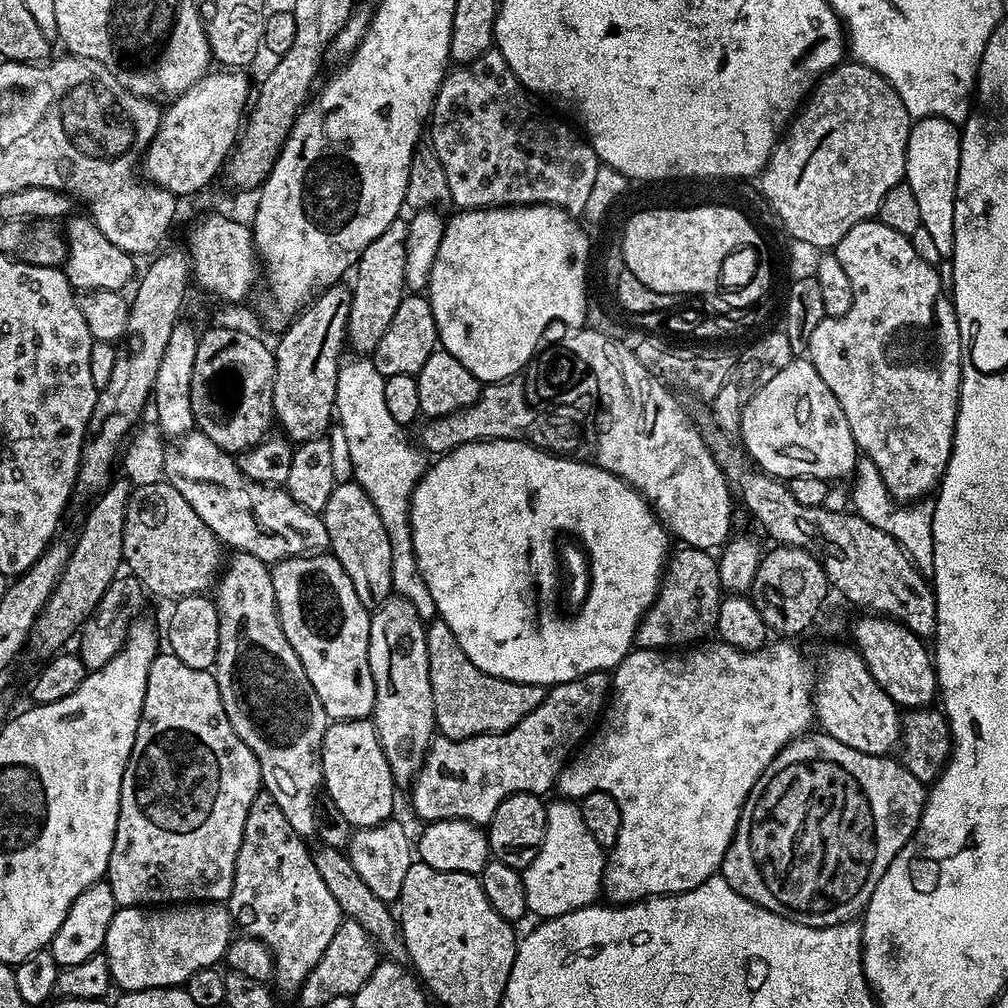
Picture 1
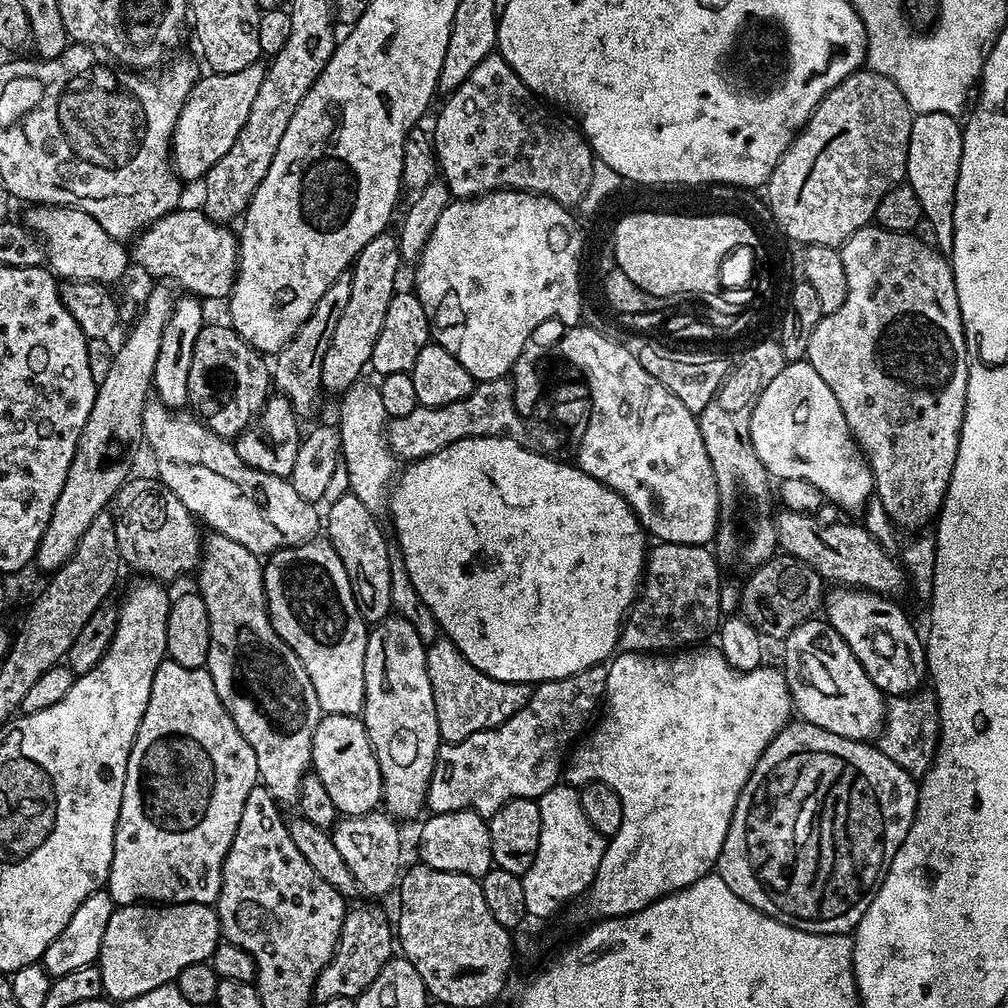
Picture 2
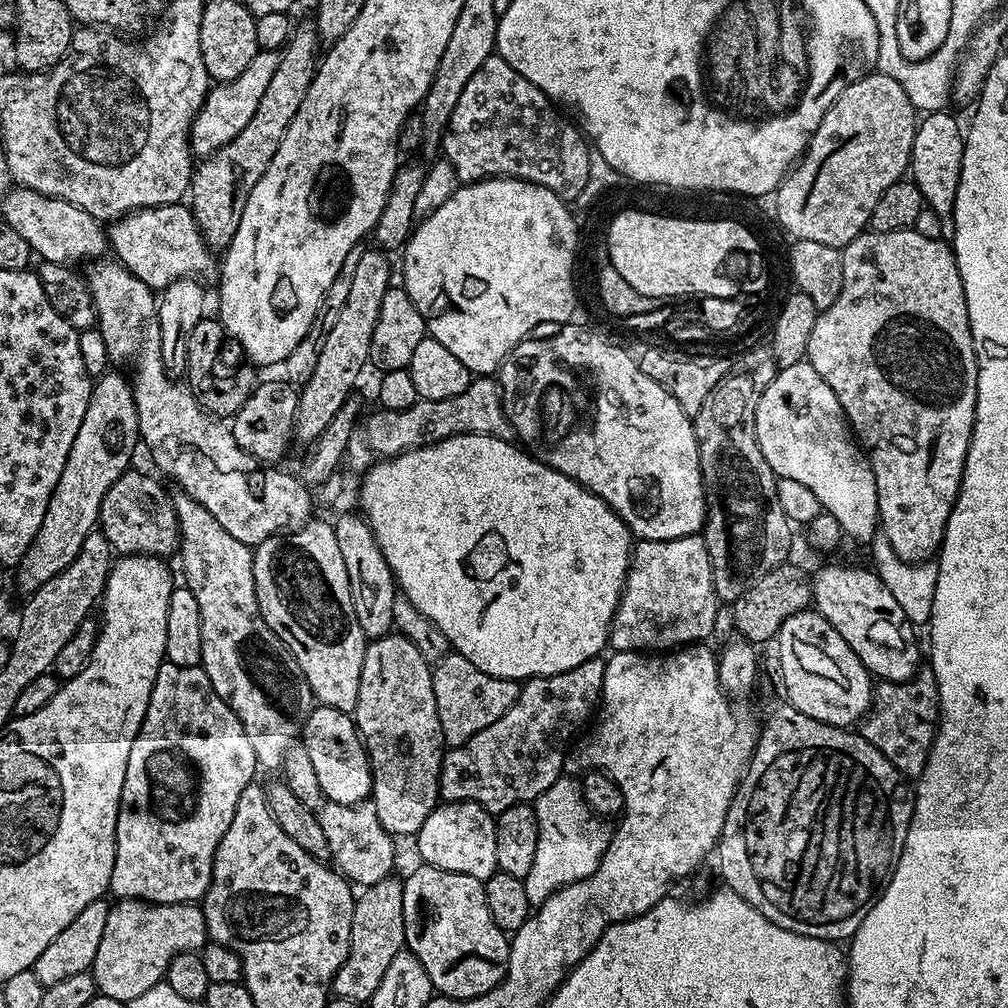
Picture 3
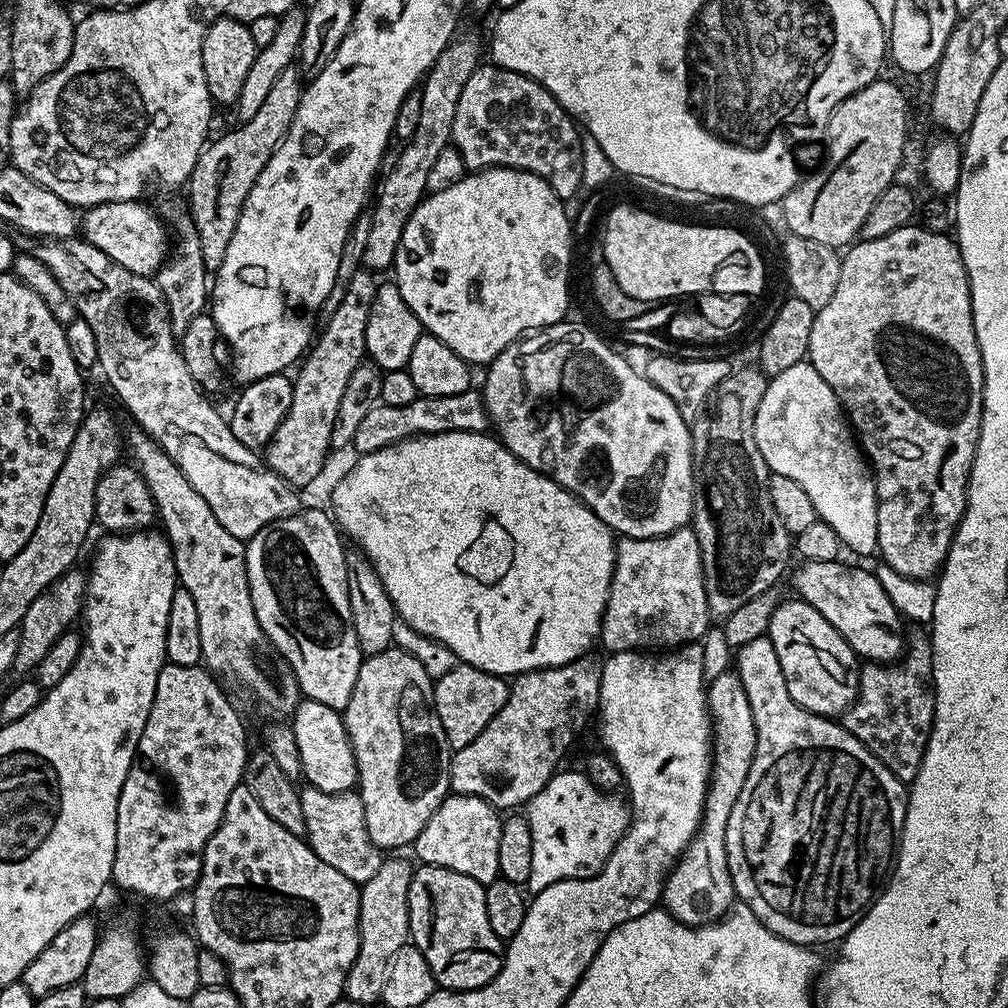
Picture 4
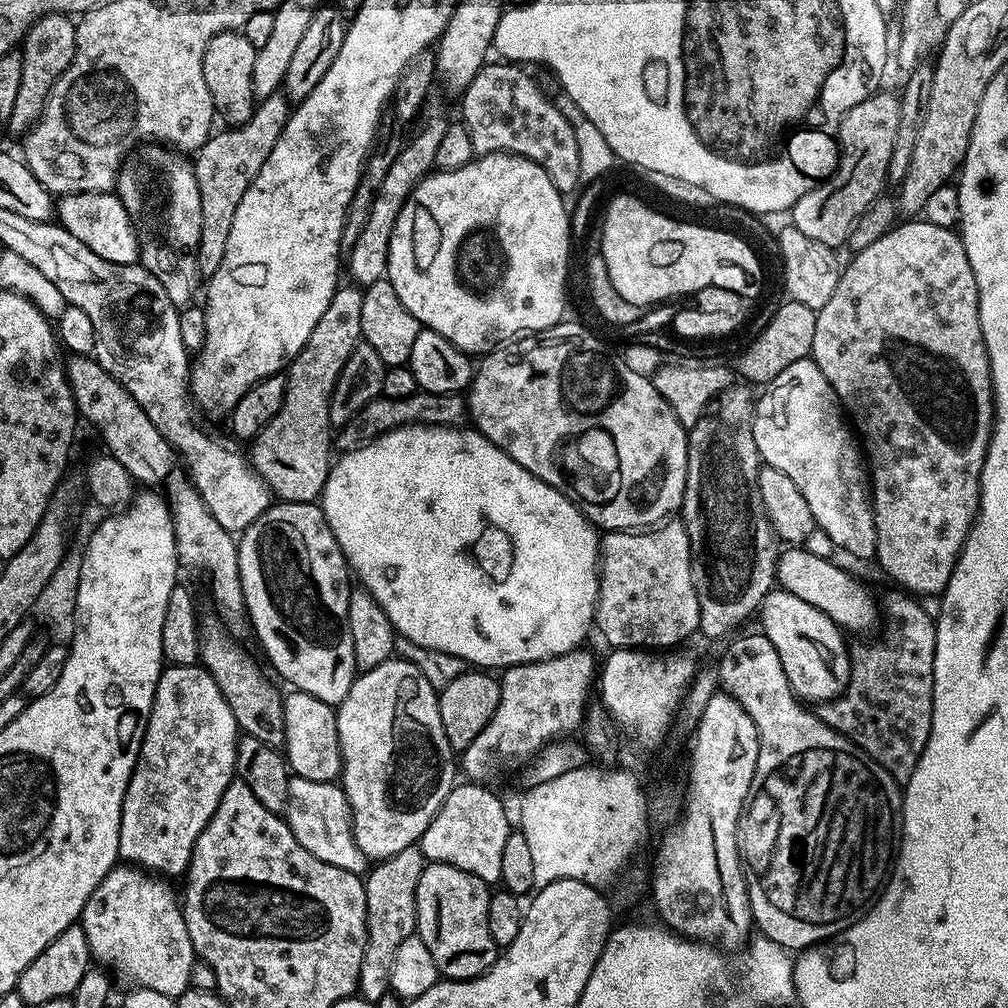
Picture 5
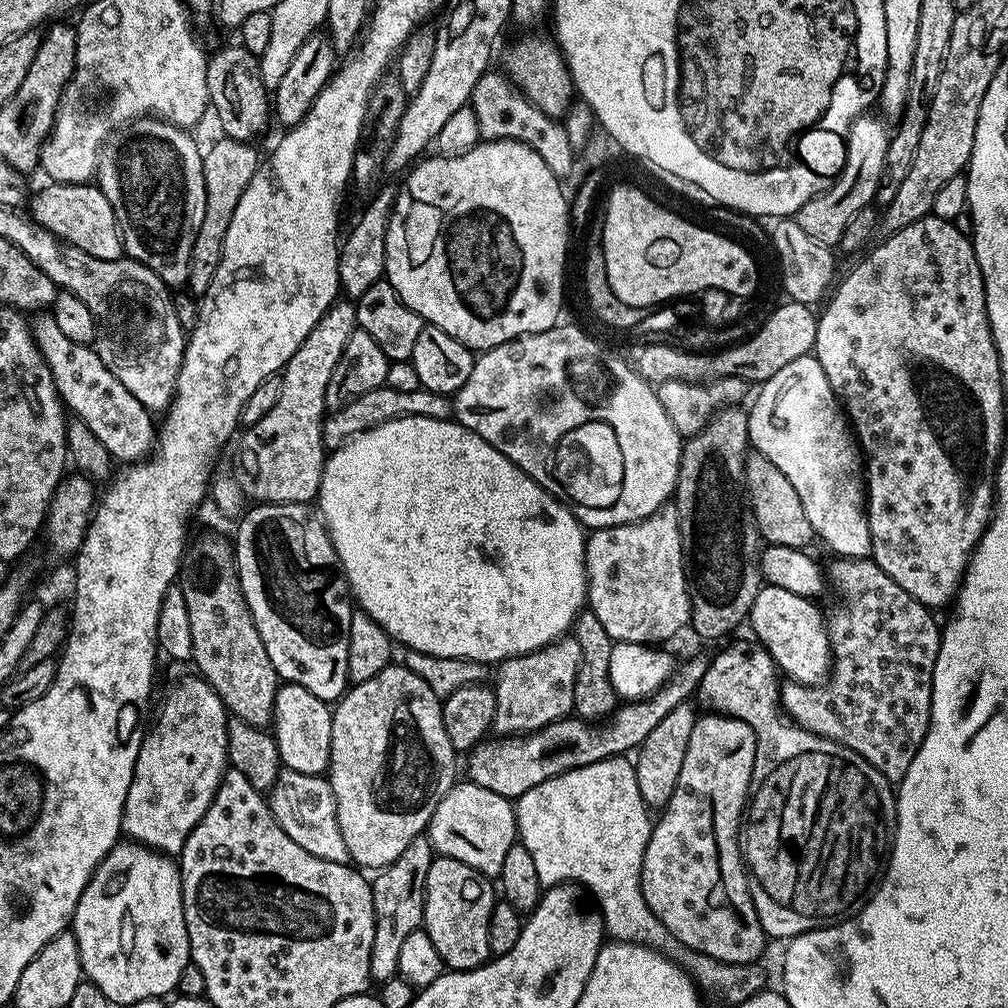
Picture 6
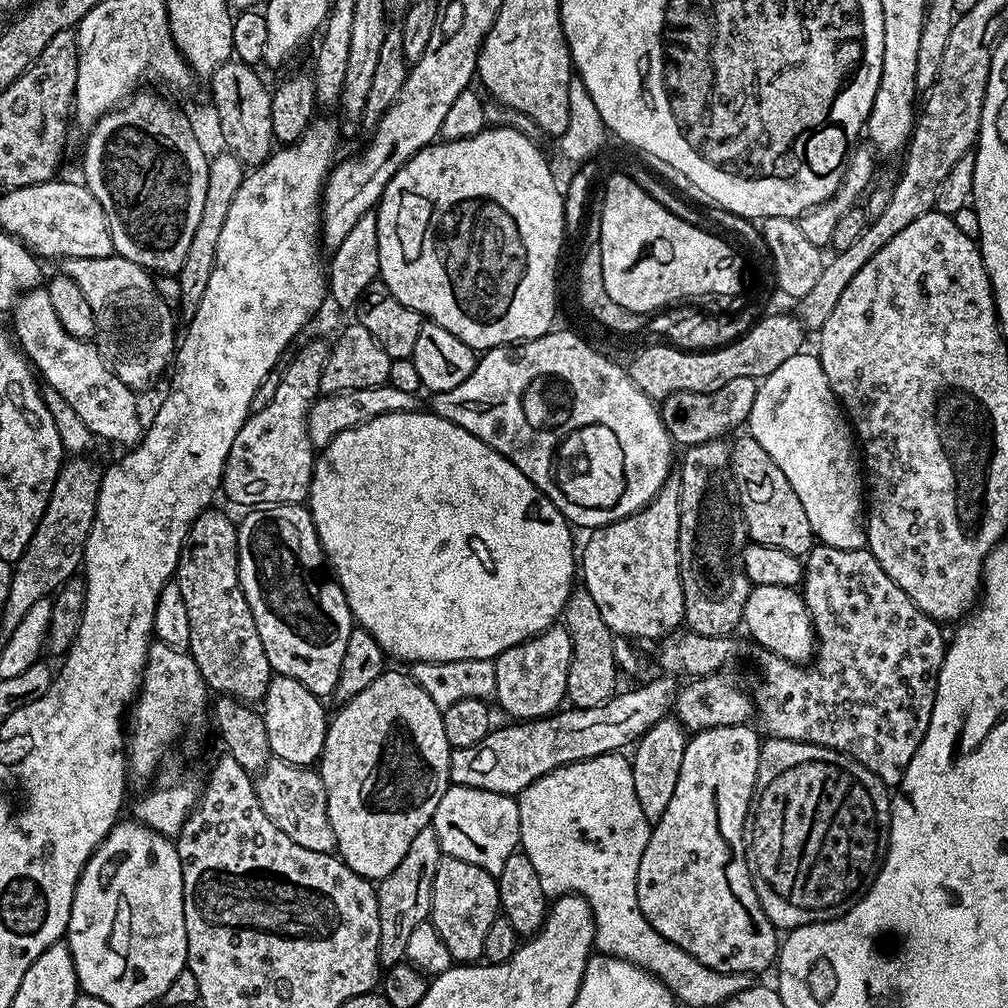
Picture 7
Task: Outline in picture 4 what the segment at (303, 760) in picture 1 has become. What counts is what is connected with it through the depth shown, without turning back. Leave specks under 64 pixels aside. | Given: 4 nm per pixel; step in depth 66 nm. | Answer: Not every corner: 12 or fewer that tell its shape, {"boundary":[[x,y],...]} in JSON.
{"boundary":[[144,431],[131,463],[154,498],[203,663],[291,717],[302,699],[258,626],[245,541]]}

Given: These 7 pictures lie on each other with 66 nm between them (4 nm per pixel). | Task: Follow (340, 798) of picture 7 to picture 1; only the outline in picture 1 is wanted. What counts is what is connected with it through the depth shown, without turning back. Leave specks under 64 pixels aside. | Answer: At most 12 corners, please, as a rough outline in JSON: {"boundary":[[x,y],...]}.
{"boundary":[[404,596],[371,613],[371,721],[397,785],[437,731],[425,621]]}

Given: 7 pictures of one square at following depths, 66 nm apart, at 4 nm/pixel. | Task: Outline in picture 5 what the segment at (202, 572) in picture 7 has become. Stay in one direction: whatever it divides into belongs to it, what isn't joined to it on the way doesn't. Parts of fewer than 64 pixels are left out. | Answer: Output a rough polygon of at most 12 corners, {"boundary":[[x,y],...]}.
{"boundary":[[215,615],[199,663],[237,729],[283,749],[282,692]]}

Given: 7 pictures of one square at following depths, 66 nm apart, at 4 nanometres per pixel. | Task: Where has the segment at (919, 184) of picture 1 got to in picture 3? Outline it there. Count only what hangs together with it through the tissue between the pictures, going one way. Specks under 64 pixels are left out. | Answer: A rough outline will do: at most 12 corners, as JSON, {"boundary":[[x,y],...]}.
{"boundary":[[949,111],[918,123],[910,178],[941,219],[956,205],[964,132]]}

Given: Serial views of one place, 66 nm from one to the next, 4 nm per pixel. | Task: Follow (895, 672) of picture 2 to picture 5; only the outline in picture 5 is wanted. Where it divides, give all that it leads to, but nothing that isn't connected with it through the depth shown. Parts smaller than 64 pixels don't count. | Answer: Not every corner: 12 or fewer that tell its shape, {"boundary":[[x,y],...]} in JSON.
{"boundary":[[788,546],[776,584],[845,633],[878,624],[878,600],[835,559]]}

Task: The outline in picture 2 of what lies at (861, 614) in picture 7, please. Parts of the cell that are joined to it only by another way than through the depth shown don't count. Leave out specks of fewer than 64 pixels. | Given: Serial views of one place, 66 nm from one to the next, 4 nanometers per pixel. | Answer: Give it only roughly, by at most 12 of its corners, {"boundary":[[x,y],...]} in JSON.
{"boundary":[[935,691],[893,696],[878,746],[913,778],[940,743]]}

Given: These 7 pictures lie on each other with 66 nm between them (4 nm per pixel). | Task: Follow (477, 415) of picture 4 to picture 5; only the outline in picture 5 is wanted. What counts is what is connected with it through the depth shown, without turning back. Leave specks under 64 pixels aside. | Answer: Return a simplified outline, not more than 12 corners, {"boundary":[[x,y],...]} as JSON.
{"boundary":[[459,392],[381,394],[362,419],[335,433],[334,448],[352,452],[390,430],[422,423],[463,425]]}

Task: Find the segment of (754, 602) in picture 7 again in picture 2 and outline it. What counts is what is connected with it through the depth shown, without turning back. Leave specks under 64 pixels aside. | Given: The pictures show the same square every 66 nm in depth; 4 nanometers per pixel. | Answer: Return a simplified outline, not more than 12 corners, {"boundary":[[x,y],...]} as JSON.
{"boundary":[[827,619],[782,641],[795,715],[871,741],[886,697]]}

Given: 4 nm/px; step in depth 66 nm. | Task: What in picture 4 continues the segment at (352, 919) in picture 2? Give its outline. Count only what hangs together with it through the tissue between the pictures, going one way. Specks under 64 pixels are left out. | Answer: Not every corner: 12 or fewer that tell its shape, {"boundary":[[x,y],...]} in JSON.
{"boundary":[[381,859],[359,885],[360,945],[344,996],[381,1003],[410,937],[413,865]]}

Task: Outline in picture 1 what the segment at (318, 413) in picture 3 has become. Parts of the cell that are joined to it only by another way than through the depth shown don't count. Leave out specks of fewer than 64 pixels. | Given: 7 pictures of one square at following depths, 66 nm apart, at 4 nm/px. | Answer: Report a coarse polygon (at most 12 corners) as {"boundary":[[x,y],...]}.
{"boundary":[[407,219],[362,250],[347,339],[376,351],[404,301]]}

